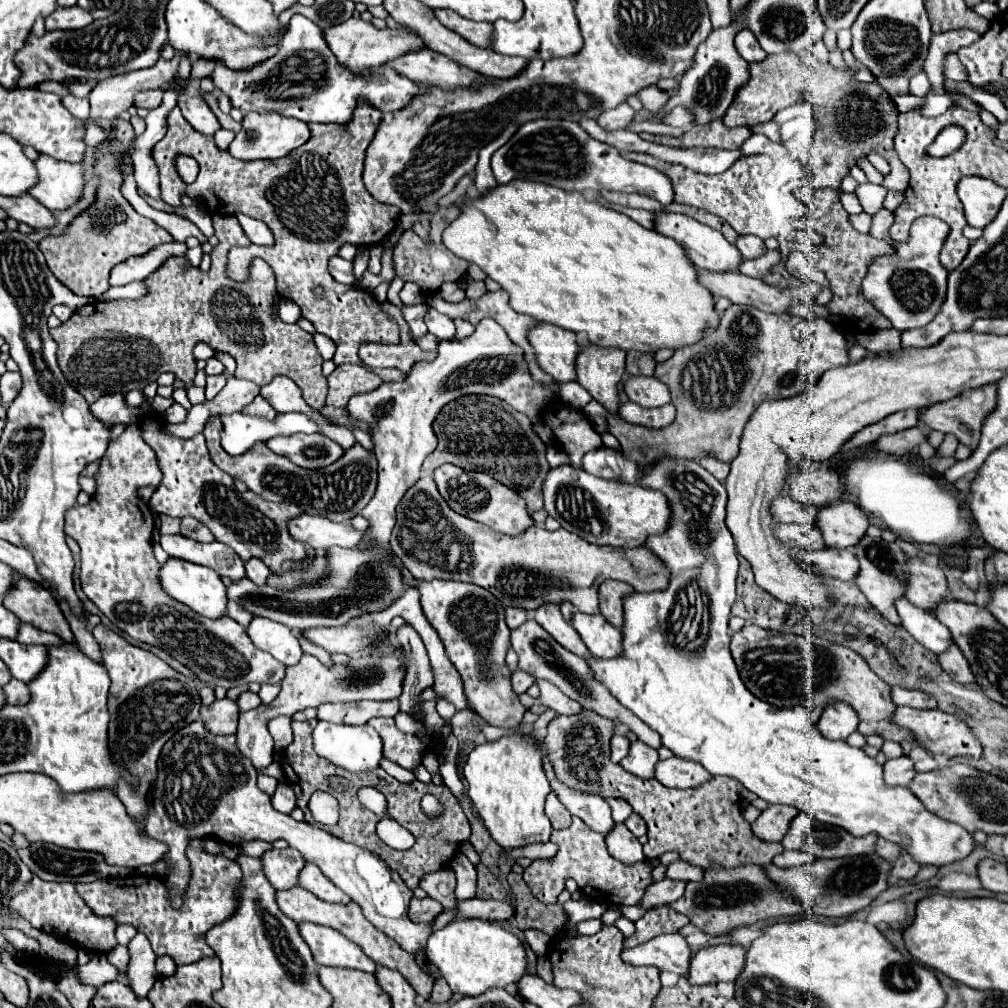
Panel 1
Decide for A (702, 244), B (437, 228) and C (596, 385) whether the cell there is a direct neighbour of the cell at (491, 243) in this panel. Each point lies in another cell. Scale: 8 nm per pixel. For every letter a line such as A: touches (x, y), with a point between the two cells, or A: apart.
A: touches (681, 247)
B: touches (445, 244)
C: touches (607, 347)

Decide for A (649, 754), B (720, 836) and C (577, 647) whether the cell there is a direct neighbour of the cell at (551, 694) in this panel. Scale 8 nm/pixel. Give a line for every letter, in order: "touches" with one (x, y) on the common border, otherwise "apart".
A: apart
B: touches (571, 715)
C: apart

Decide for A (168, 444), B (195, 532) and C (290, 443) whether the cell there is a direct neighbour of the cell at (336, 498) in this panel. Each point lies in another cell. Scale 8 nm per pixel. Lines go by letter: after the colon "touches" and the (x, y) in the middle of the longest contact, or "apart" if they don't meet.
A: touches (276, 501)
B: apart
C: touches (298, 465)

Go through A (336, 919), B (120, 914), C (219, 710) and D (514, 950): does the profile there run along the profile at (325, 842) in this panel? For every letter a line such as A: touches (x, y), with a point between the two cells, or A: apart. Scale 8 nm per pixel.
A: touches (381, 930)
B: touches (186, 853)
C: touches (214, 733)
D: touches (426, 942)

